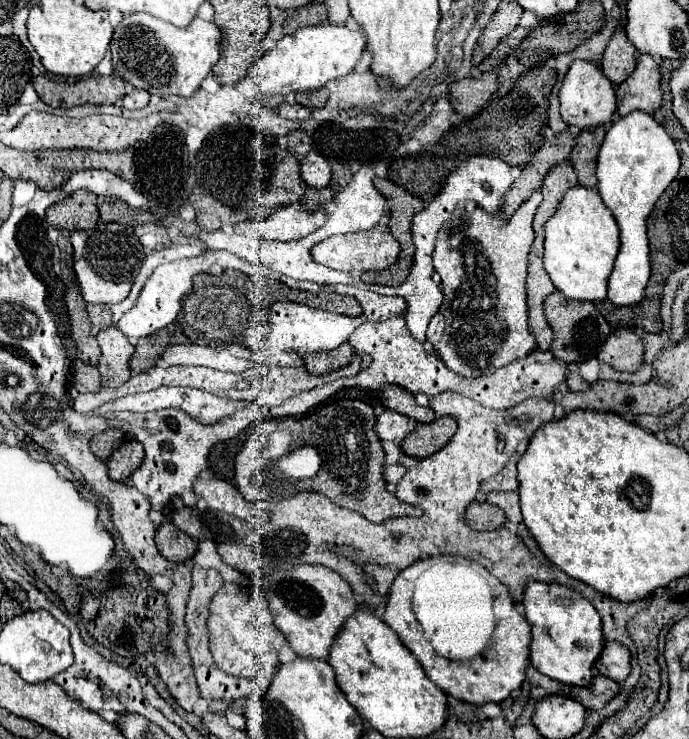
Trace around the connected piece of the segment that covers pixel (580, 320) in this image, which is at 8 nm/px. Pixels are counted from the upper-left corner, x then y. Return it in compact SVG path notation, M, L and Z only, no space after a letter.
M554 292L544 300L544 312L546 318L554 330L554 342L552 342L552 354L554 358L572 364L572 362L586 362L590 358L596 358L604 340L610 336L612 328L606 322L604 316L596 312L596 306L592 302L580 302L580 300L568 300L562 292Z

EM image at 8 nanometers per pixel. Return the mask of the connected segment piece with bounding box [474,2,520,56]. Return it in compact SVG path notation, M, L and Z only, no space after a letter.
M502 2L492 16L492 22L484 28L482 36L478 38L478 46L474 54L490 54L504 36L508 36L518 26L518 4L516 2Z

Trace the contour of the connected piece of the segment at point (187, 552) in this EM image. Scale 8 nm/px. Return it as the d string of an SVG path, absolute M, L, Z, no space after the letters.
M166 522L158 528L156 546L158 546L160 554L164 554L168 560L180 562L180 564L190 560L198 550L198 542L192 540L188 534L180 532L172 522Z

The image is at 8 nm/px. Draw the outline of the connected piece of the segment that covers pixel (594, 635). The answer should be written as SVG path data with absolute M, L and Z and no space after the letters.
M534 580L526 584L524 608L526 620L532 626L532 666L556 682L590 686L594 662L604 648L602 622L596 608L572 588L560 584L540 584Z

